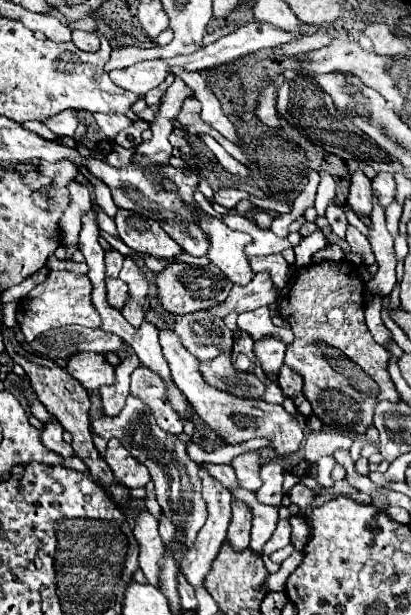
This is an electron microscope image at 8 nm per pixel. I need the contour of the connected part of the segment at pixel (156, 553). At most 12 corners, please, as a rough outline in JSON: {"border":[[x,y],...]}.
{"border":[[151,514],[137,516],[139,566],[149,584],[161,590],[165,544]]}

